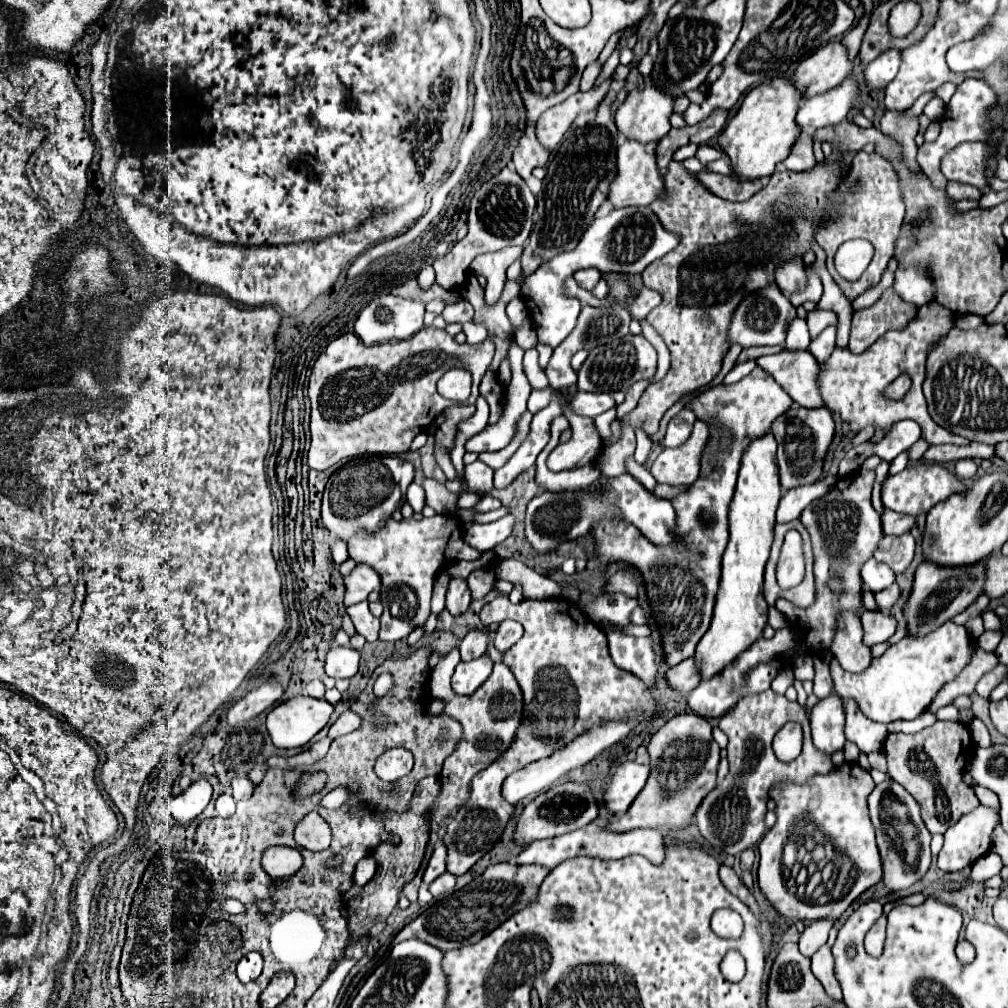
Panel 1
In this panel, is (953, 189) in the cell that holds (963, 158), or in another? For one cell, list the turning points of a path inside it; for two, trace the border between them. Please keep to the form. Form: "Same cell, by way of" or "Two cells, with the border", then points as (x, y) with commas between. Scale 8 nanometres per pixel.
Two cells, with the border (949, 181), (953, 180), (956, 182), (969, 184), (983, 191)

